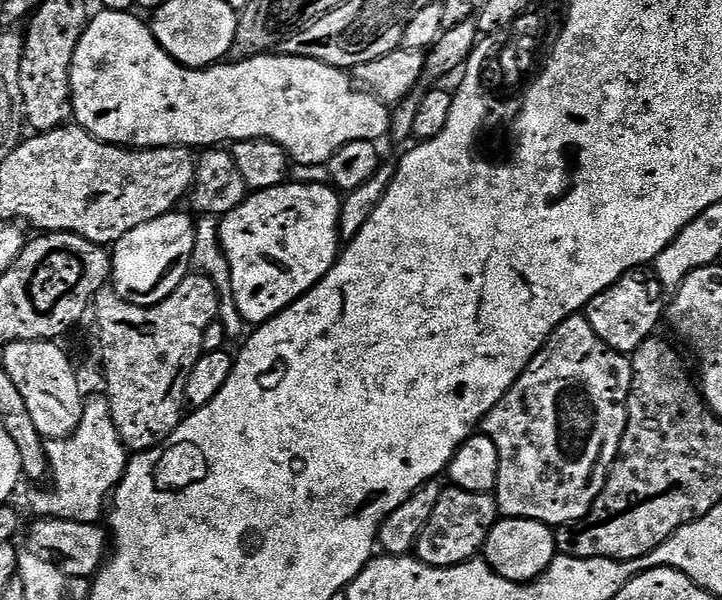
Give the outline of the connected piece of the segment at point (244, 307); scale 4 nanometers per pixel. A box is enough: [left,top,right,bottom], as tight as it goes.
[219,182,342,326]

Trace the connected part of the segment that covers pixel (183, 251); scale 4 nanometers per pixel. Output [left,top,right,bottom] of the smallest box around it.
[111,210,196,307]

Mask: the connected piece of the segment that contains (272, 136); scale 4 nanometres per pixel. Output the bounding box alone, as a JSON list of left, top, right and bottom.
[72,11,392,165]

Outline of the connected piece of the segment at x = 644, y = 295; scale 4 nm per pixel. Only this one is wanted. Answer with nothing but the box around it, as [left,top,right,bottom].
[586,270,666,354]

